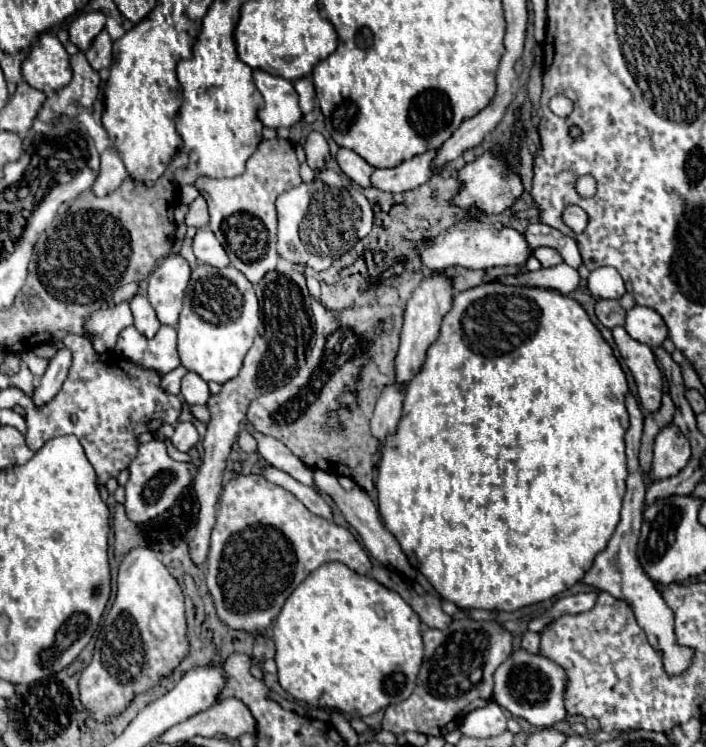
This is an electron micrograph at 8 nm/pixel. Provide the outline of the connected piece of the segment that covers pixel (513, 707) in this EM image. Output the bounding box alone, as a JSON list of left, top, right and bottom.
[493,649,567,727]

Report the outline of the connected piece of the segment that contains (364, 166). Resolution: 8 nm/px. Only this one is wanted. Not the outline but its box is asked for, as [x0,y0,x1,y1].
[337,149,375,189]

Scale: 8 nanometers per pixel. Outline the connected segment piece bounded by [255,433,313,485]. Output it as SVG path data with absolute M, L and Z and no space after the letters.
M255 433L255 439L259 441L259 455L267 463L289 473L303 485L313 485L313 469L307 467L299 457L295 457L281 441L275 441L273 437L267 437L261 433Z

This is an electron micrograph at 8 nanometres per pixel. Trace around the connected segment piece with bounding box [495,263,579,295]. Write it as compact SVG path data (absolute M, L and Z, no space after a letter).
M559 263L549 269L525 271L515 275L499 275L495 281L503 285L517 285L517 287L545 287L567 295L579 287L579 273L567 263Z

